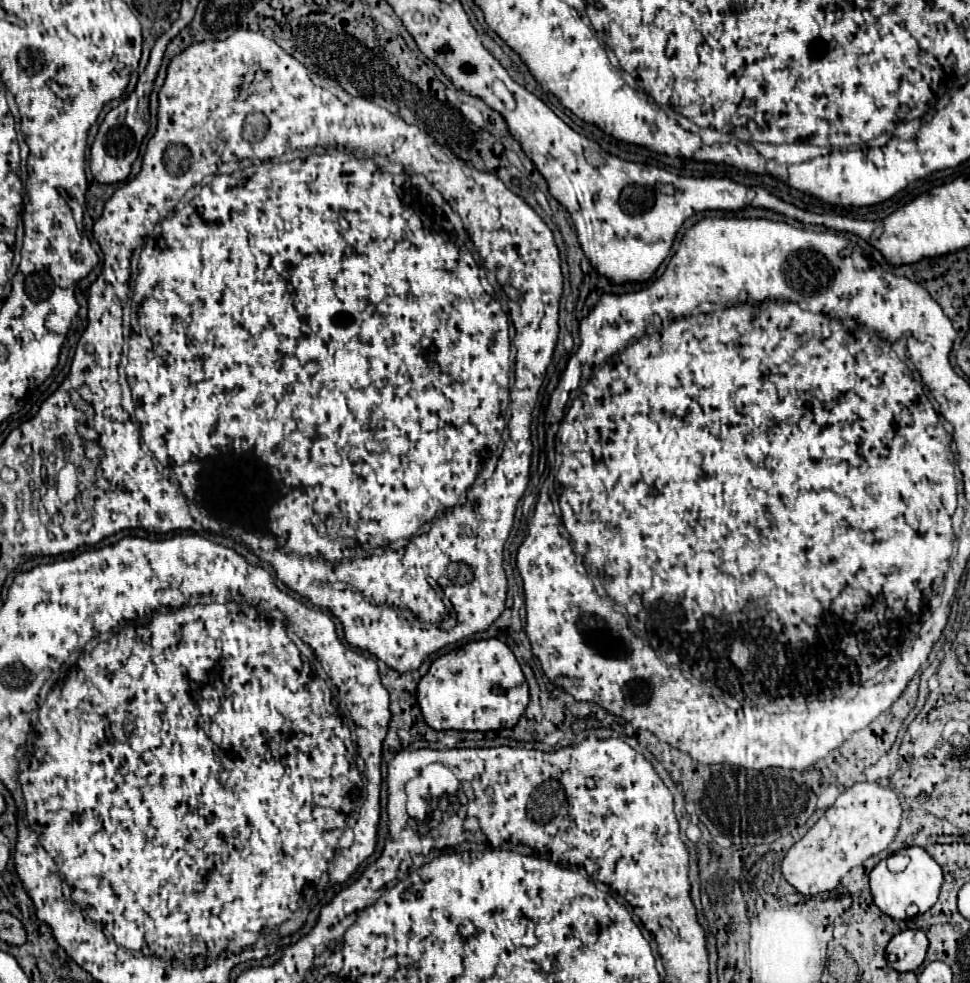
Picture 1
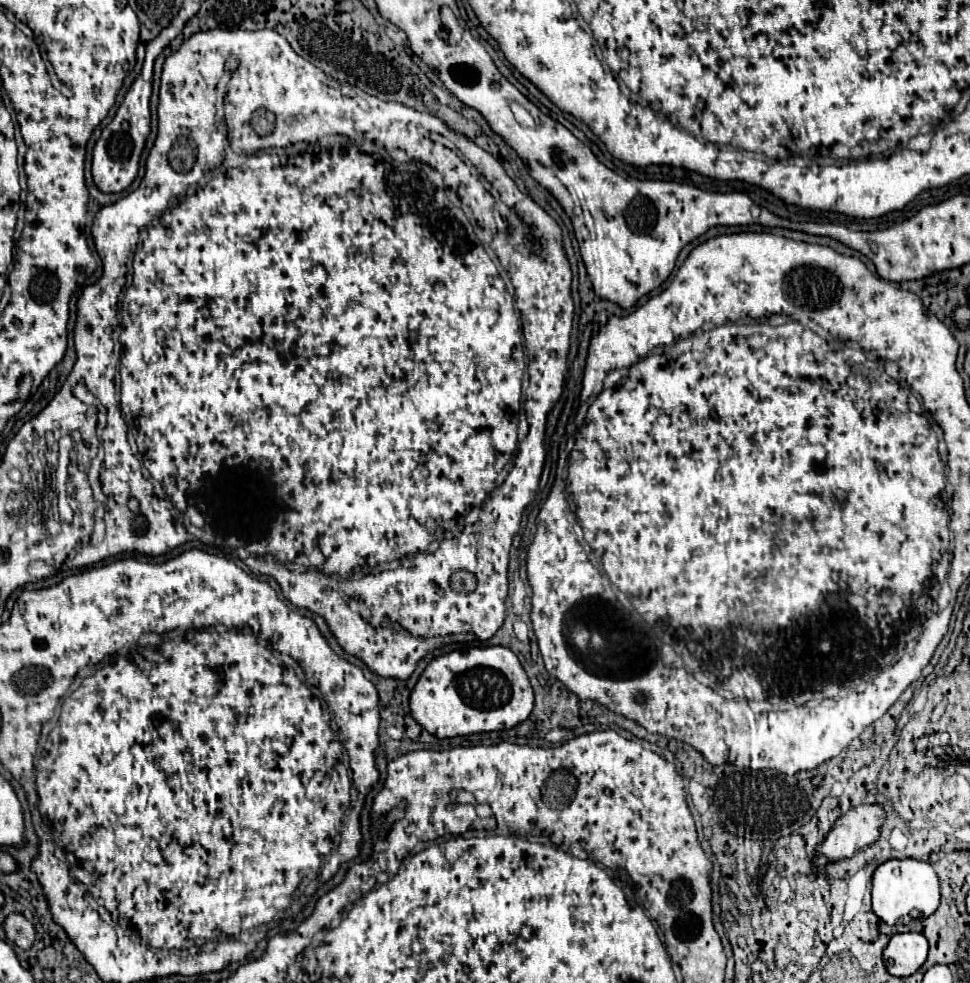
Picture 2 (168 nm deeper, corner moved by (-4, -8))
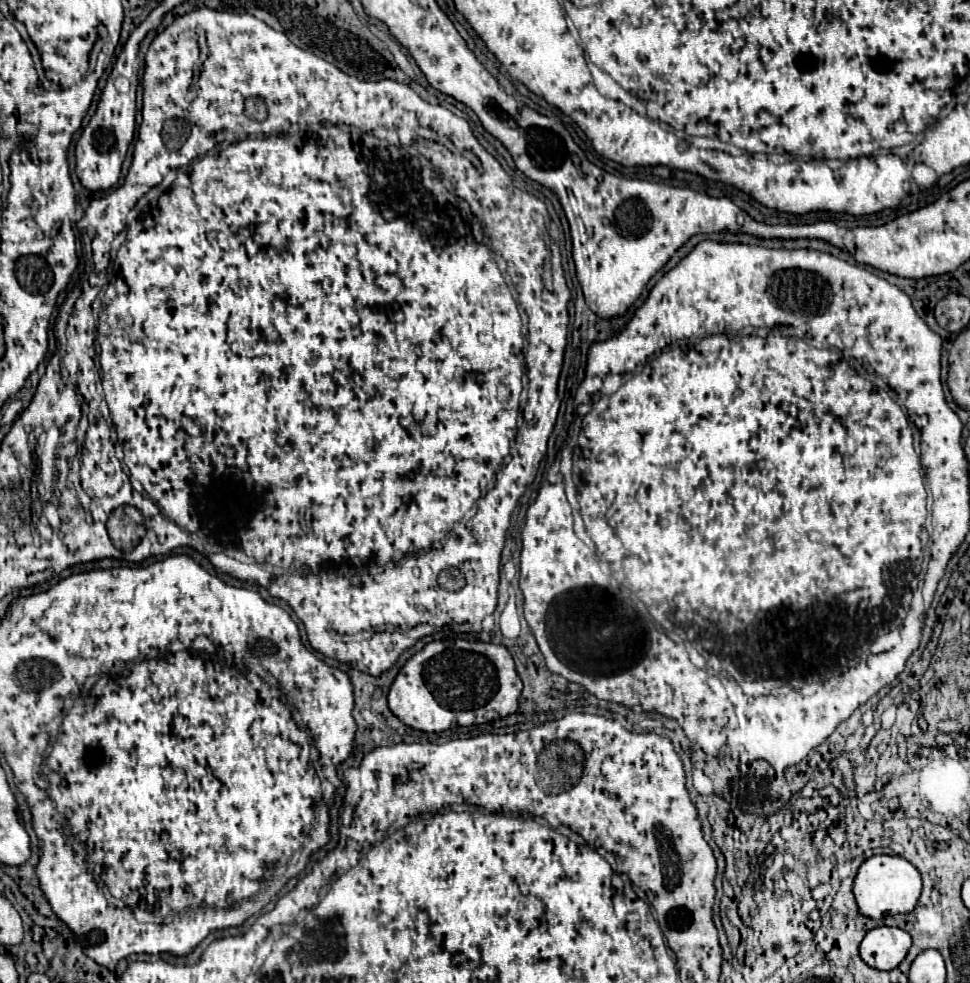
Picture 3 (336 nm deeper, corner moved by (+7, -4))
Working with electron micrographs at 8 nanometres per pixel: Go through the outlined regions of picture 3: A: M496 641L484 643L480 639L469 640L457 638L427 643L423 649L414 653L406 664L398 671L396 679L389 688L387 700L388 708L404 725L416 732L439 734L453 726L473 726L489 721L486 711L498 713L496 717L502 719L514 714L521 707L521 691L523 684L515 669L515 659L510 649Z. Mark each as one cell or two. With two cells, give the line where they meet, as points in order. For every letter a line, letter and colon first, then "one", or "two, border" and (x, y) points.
A: one

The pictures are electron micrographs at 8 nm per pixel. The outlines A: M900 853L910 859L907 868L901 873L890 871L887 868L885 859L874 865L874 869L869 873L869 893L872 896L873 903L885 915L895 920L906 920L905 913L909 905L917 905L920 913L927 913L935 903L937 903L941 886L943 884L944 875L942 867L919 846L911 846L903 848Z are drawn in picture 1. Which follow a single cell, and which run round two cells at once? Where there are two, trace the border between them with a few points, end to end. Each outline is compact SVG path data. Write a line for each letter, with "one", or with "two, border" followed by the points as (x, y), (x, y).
A: one

